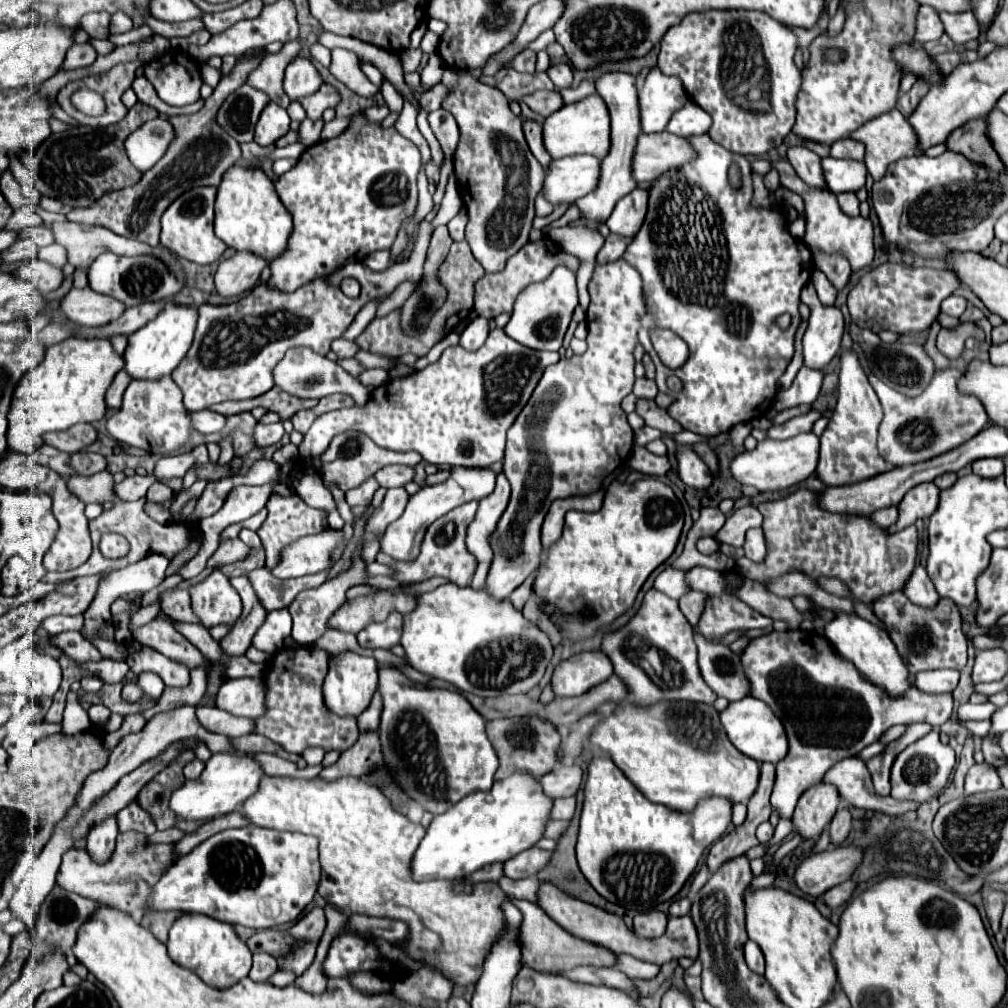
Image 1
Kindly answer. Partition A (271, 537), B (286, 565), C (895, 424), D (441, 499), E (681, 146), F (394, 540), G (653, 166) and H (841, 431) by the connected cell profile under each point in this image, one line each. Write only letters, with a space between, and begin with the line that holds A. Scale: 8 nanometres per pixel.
A
B
C
D F
E G
H

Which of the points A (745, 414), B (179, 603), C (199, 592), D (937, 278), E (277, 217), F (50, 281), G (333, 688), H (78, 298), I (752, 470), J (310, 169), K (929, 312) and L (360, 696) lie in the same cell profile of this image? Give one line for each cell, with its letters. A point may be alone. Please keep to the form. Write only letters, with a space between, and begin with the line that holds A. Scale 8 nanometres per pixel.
A
B
C
D K
E
F
G L
H
I
J

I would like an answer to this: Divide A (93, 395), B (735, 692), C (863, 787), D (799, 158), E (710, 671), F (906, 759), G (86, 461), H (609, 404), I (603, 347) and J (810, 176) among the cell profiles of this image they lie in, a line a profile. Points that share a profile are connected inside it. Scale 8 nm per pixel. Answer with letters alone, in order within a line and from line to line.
A
B E
C
D J
F
G
H I

